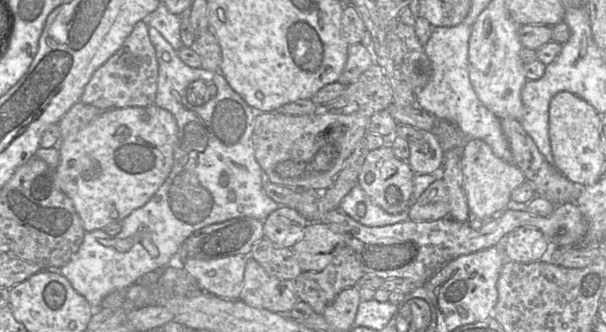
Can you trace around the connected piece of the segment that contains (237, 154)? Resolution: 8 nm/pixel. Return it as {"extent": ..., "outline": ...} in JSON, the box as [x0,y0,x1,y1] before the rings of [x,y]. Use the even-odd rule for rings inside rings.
{"extent":[59,26,280,312],"outline":[[[150,26],[148,30],[158,61],[154,104],[172,113],[178,126],[174,163],[169,176],[154,196],[122,220],[122,229],[116,236],[110,237],[103,229],[85,232],[77,252],[59,269],[73,289],[88,301],[93,312],[101,307],[103,299],[110,293],[126,291],[145,275],[154,274],[168,266],[185,240],[197,230],[239,217],[265,221],[280,207],[265,193],[265,174],[255,158],[252,135],[256,112],[230,87],[220,72],[189,67],[157,29]],[[196,80],[203,80],[217,87],[217,95],[201,106],[194,106],[187,99],[187,88]]]}

